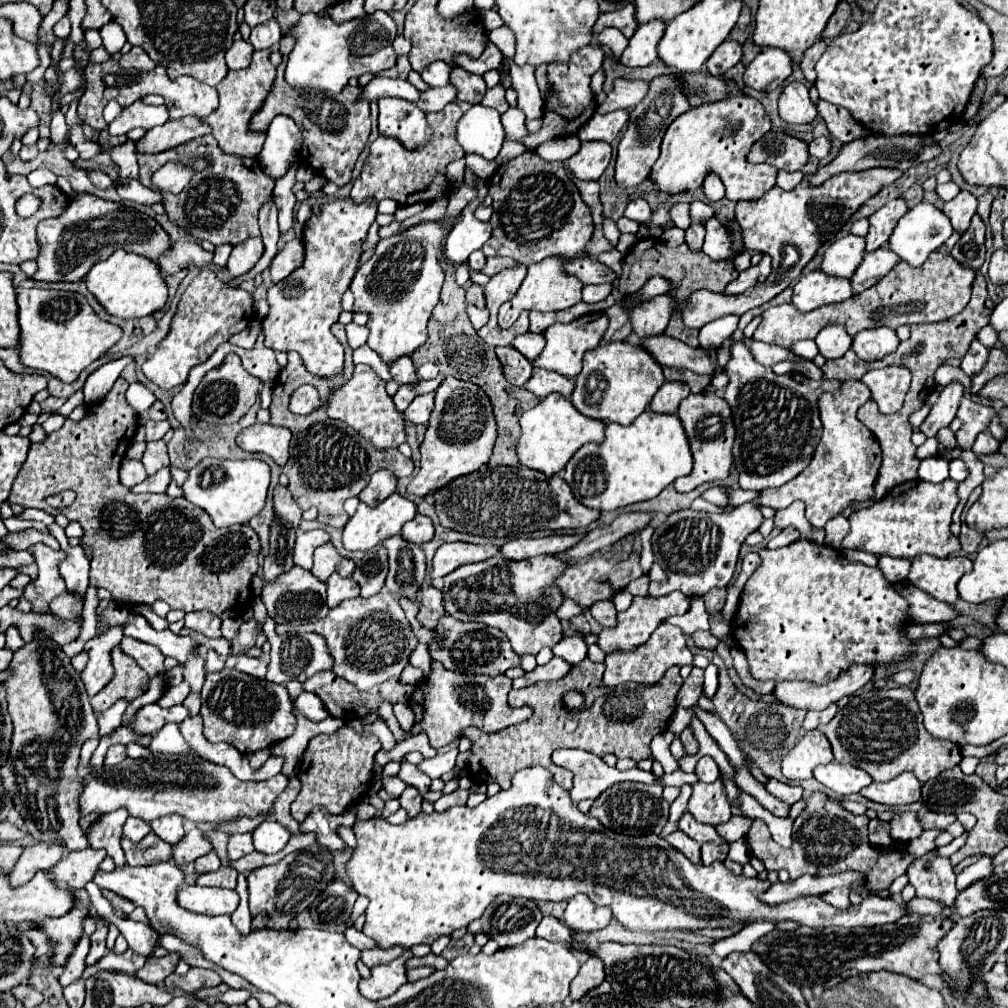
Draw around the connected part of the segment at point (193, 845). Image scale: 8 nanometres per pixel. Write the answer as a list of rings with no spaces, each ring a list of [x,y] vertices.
[[[193,828],[189,834],[183,836],[183,840],[179,840],[179,844],[175,846],[175,852],[173,852],[173,858],[175,862],[181,866],[181,864],[187,864],[187,862],[193,862],[197,860],[199,856],[211,852],[211,842],[205,838],[205,834],[199,830],[199,828]]]

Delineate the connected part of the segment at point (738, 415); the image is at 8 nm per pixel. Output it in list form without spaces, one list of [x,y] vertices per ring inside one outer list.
[[[731,342],[729,358],[725,366],[725,376],[729,378],[725,402],[729,402],[733,410],[737,430],[733,460],[739,472],[739,486],[745,490],[779,488],[807,468],[819,444],[823,424],[819,420],[817,396],[829,392],[829,388],[839,388],[843,382],[815,382],[797,372],[779,376],[771,368],[757,364],[743,342]]]

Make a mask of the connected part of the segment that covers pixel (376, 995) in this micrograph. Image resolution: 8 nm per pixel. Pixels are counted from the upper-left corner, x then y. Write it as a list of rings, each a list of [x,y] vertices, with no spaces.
[[[407,950],[401,958],[391,960],[389,964],[379,964],[371,968],[371,976],[367,980],[359,982],[359,990],[369,1000],[379,1000],[391,996],[401,984],[407,982],[405,978],[405,960],[411,958],[411,952]]]

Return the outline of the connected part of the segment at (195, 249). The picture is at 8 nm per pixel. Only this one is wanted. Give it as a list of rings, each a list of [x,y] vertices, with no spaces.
[[[179,240],[173,242],[173,248],[163,254],[157,264],[163,272],[163,276],[167,274],[175,274],[179,270],[185,270],[189,266],[197,266],[203,268],[207,264],[211,264],[213,260],[213,252],[205,252],[197,242],[189,242],[189,240]]]

